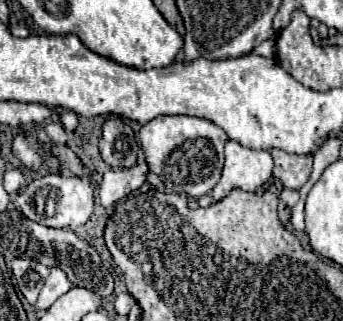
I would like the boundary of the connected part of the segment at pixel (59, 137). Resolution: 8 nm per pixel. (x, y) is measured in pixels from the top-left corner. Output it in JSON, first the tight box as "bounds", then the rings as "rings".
{"bounds":[46,123,68,145],"rings":[[[48,123],[48,127],[46,127],[46,135],[48,135],[54,143],[62,143],[62,145],[66,145],[66,141],[68,141],[68,135],[66,135],[66,131],[64,131],[64,127],[62,127],[60,123]]]}

